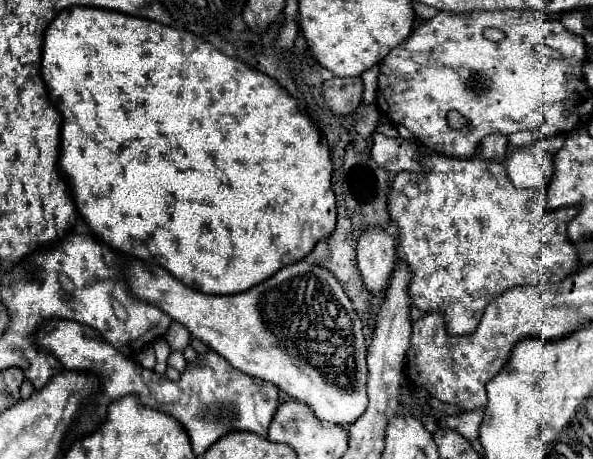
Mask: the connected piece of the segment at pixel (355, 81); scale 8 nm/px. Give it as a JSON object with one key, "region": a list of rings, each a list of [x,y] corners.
{"region":[[[331,78],[323,84],[325,106],[335,114],[349,114],[361,104],[363,82],[361,78]]]}

